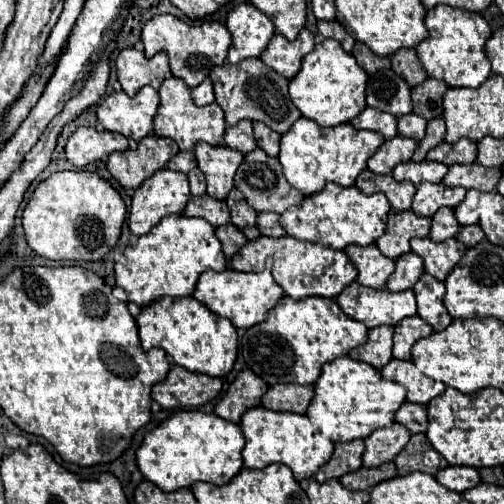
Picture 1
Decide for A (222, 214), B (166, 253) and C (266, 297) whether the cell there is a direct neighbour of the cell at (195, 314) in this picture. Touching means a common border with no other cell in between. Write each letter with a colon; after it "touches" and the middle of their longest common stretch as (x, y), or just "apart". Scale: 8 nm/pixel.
A: apart
B: touches (167, 296)
C: touches (216, 313)

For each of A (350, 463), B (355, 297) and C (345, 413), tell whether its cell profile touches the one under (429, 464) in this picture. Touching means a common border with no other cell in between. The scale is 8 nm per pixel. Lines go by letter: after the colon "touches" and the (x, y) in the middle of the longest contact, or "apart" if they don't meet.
A: apart
B: apart
C: apart

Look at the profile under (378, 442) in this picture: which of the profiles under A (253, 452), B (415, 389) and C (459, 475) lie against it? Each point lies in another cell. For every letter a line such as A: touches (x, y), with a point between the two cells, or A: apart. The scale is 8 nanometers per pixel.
A: apart
B: apart
C: apart

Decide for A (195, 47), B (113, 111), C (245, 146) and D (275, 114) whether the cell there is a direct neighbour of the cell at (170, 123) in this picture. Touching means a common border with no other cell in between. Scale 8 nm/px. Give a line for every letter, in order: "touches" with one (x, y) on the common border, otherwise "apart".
A: touches (182, 81)
B: touches (157, 111)
C: touches (223, 135)
D: touches (223, 113)

